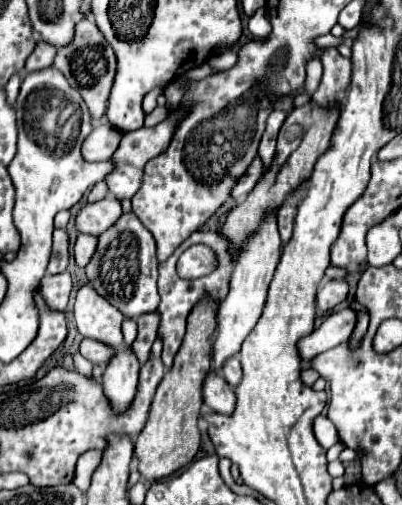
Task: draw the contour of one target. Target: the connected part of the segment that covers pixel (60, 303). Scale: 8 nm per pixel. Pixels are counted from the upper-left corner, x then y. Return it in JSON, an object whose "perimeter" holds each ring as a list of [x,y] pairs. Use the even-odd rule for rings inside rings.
{"perimeter":[[[68,271],[58,275],[44,275],[40,281],[40,293],[44,295],[46,303],[56,311],[66,309],[70,289],[72,289],[72,277]]]}

